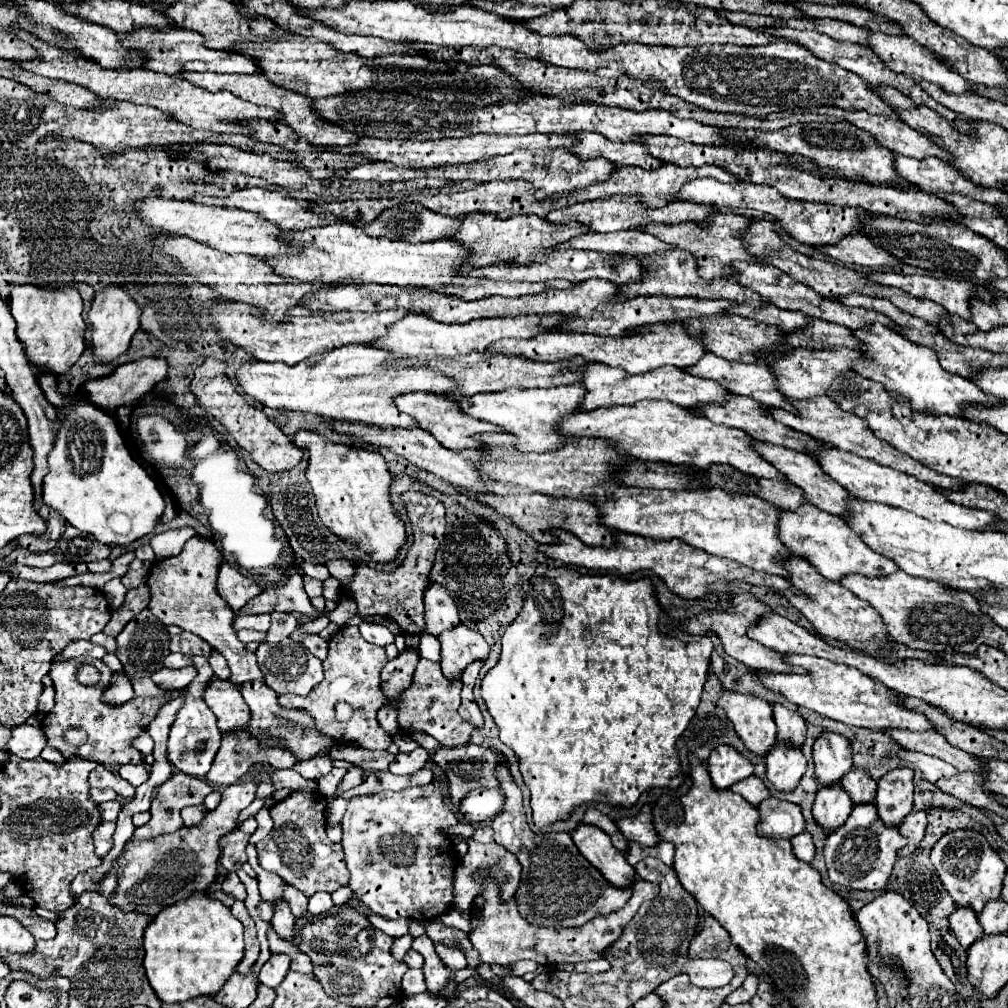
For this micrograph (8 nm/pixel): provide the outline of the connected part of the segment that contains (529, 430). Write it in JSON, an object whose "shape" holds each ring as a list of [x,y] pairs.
{"shape":[[[570,384],[570,386],[550,386],[550,388],[534,388],[534,390],[520,390],[520,388],[508,388],[504,392],[494,392],[494,394],[474,394],[472,398],[460,398],[456,400],[456,406],[460,412],[492,422],[500,426],[504,432],[516,436],[516,448],[520,452],[548,452],[548,450],[558,450],[568,442],[564,436],[556,434],[554,422],[574,414],[576,404],[580,402],[580,396],[584,396],[584,386],[582,384]]]}

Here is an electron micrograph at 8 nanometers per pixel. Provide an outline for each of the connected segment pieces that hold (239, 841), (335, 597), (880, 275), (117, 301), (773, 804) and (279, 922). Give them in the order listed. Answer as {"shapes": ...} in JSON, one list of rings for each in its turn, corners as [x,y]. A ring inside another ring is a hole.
{"shapes":[[[[232,830],[230,834],[220,838],[222,844],[222,866],[228,872],[236,872],[242,868],[242,864],[248,860],[246,858],[246,846],[248,846],[248,834],[244,834],[242,830]]],[[[332,576],[324,582],[324,598],[332,600],[332,602],[340,600],[340,584]]],[[[872,272],[864,274],[864,278],[874,280],[876,284],[902,288],[910,296],[928,298],[950,314],[956,314],[964,320],[970,320],[970,298],[976,292],[984,302],[992,302],[990,292],[984,286],[976,286],[970,282],[958,282],[950,278],[934,278],[934,276],[906,276],[896,272]]],[[[108,286],[96,292],[88,318],[92,326],[92,340],[90,340],[92,354],[94,354],[94,362],[98,364],[108,364],[118,356],[122,356],[128,350],[132,336],[140,328],[140,308],[120,286]]],[[[766,798],[760,806],[760,832],[766,838],[792,838],[804,832],[804,816],[800,806],[778,800]]],[[[276,900],[276,902],[274,902],[274,918],[272,918],[270,924],[272,924],[272,928],[276,930],[276,934],[278,934],[282,940],[290,942],[292,946],[298,946],[294,922],[296,922],[296,918],[294,918],[294,914],[290,912],[288,904],[286,904],[284,900]]]]}

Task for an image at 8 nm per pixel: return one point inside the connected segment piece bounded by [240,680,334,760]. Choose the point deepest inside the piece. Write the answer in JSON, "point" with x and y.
{"point":[296,728]}

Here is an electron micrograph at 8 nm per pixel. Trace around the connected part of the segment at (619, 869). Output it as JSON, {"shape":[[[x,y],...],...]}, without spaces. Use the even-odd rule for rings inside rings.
{"shape":[[[582,824],[572,832],[572,840],[578,846],[580,854],[602,872],[602,876],[620,888],[628,888],[636,880],[634,868],[628,864],[624,854],[612,846],[608,836],[596,826]]]}

